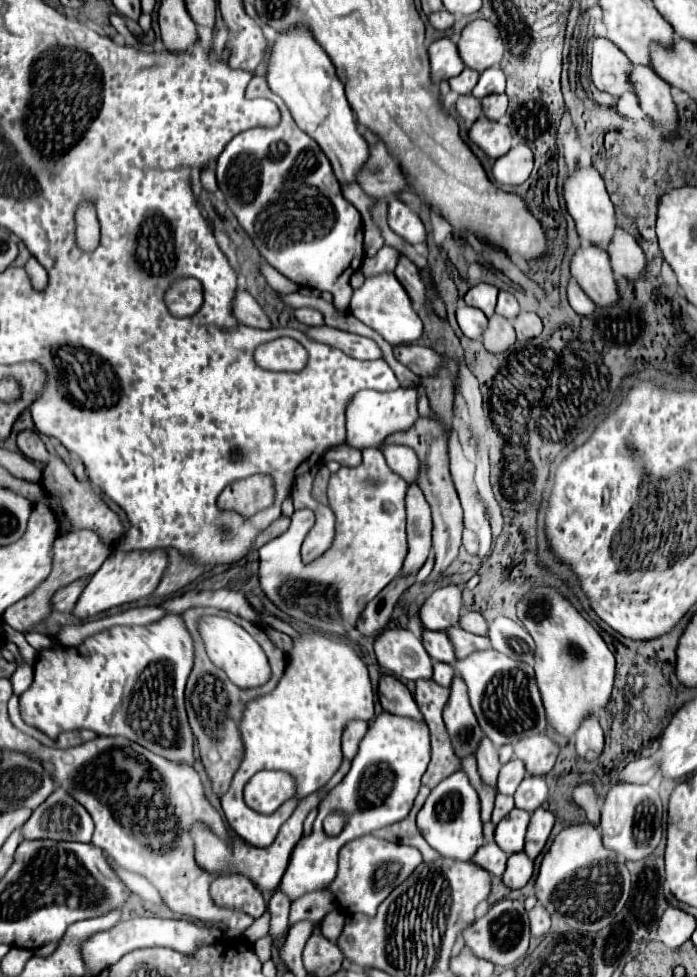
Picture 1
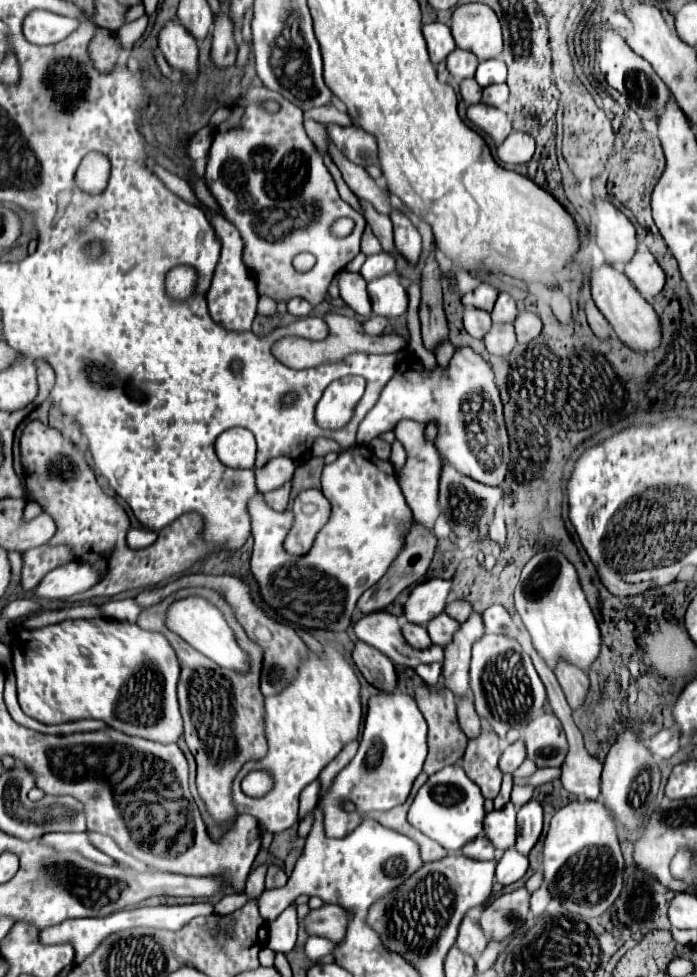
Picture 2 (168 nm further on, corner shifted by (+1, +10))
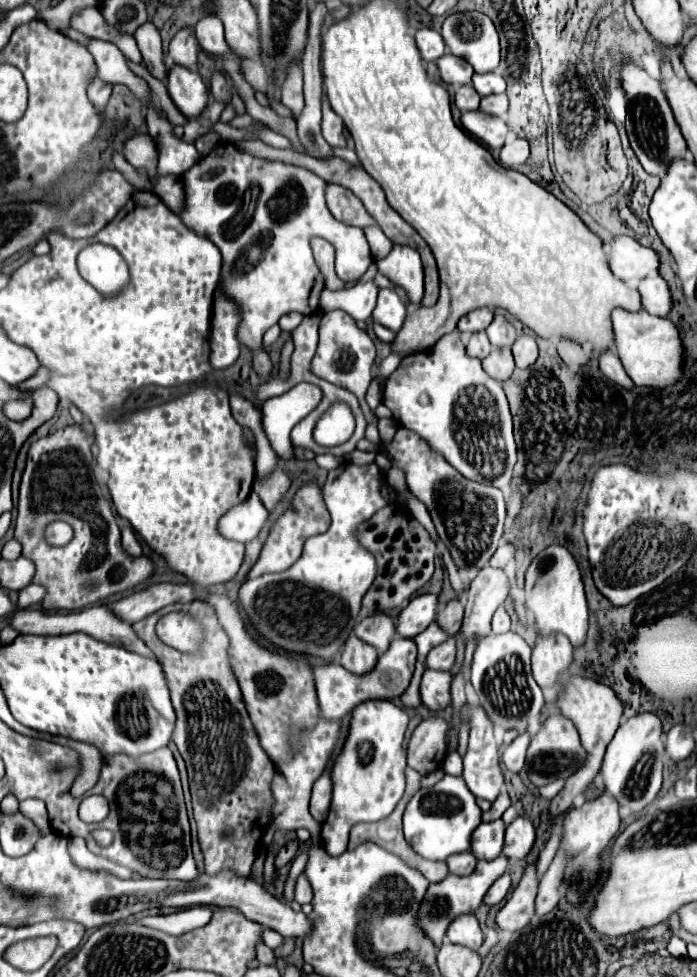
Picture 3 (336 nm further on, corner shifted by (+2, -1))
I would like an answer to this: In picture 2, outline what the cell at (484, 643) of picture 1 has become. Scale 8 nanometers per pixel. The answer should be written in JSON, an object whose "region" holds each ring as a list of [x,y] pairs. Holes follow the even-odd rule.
{"region":[[[441,614],[437,618],[433,618],[429,624],[427,624],[427,632],[429,632],[429,638],[433,640],[433,644],[439,644],[439,646],[447,646],[447,642],[453,638],[453,632],[459,628],[459,622],[449,618],[447,614]]]}

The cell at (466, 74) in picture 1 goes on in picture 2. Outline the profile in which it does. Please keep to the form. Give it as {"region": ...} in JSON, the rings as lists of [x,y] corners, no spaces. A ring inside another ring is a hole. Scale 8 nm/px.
{"region":[[[455,48],[449,56],[447,56],[447,70],[451,72],[451,76],[455,78],[473,78],[475,70],[477,70],[477,56],[469,50],[459,50]]]}

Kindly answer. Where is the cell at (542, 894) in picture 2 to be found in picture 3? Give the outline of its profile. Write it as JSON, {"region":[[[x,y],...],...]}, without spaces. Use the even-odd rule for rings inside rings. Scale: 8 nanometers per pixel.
{"region":[[[558,851],[538,887],[538,897],[536,897],[538,915],[550,913],[560,901],[560,867],[564,867],[564,859],[560,859],[560,851]]]}

